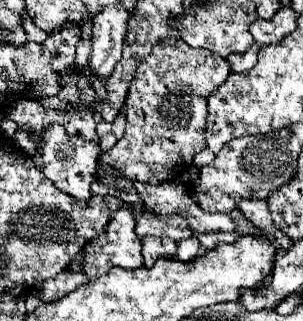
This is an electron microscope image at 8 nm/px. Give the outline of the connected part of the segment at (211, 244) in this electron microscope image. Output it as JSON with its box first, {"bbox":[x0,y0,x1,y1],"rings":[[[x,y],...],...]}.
{"bbox":[198,229,240,251],"rings":[[[240,229],[236,231],[236,233],[210,233],[210,235],[198,235],[198,239],[200,239],[200,243],[202,243],[202,247],[206,249],[206,251],[212,251],[218,243],[232,243],[232,235],[236,235],[234,239],[238,239],[240,237]]]}

